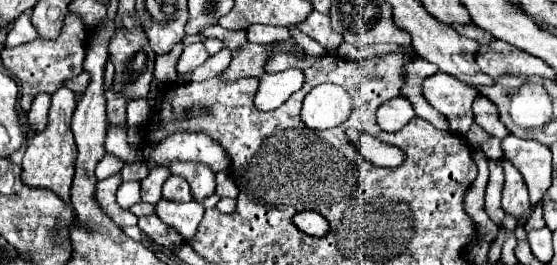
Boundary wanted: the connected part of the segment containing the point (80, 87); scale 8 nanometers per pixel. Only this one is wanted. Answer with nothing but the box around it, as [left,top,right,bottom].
[66,73,90,97]

